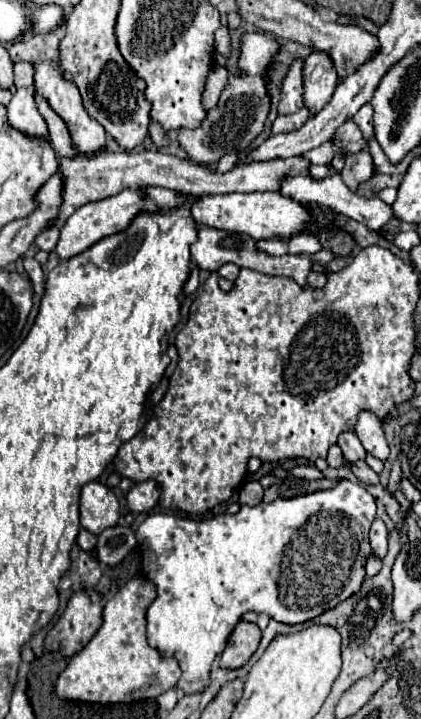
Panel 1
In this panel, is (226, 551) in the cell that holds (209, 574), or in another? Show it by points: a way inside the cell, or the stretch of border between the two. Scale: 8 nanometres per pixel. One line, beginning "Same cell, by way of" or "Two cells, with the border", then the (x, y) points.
Same cell, by way of (218, 564)

